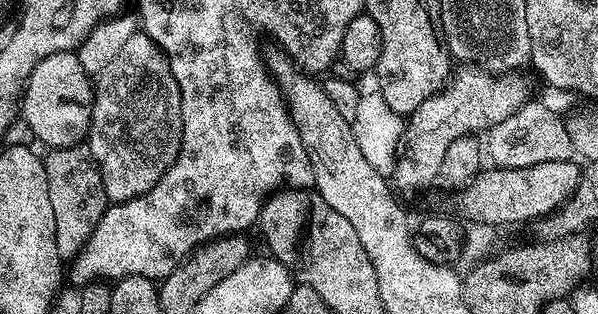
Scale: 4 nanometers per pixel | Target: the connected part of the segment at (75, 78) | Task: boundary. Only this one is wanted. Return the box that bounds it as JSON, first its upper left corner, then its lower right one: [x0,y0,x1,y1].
[20,51,94,148]

